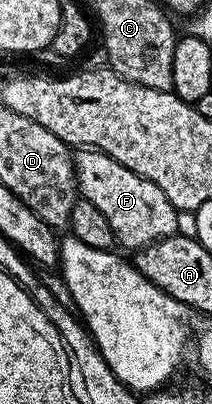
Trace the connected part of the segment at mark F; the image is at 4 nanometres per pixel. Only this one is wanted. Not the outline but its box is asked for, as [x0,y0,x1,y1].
[73,148,178,250]

